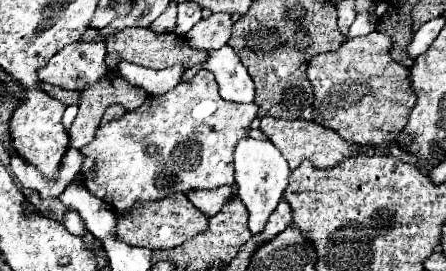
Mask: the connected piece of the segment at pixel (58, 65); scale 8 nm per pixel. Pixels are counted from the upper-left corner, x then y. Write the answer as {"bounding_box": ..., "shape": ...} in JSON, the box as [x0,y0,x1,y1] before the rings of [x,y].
{"bounding_box":[38,40,108,90],"shape":[[[90,40],[66,46],[38,72],[40,80],[66,90],[82,90],[82,86],[98,82],[108,72],[104,64],[104,44],[104,40]]]}

